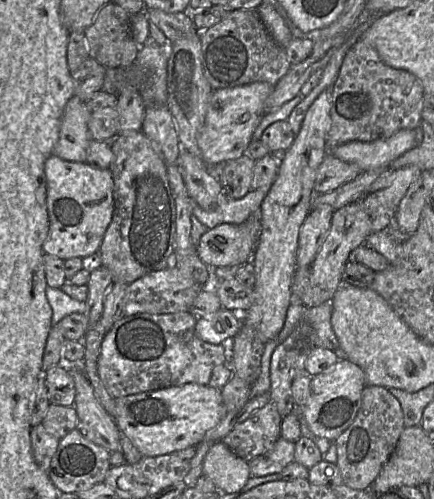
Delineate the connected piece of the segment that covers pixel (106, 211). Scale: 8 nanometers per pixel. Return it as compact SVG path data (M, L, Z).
M50 155L45 161L44 173L49 233L42 246L43 252L62 260L84 258L98 252L114 211L114 184L110 169Z

